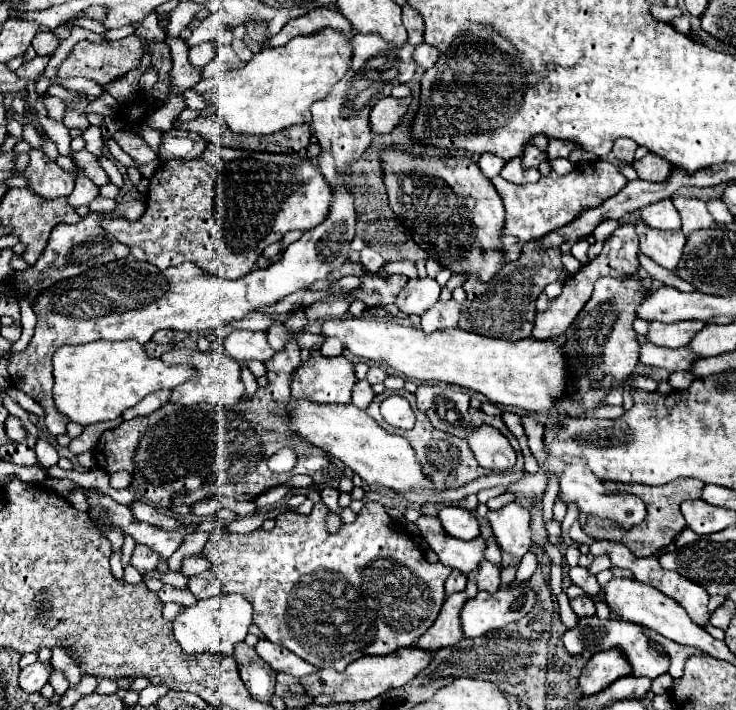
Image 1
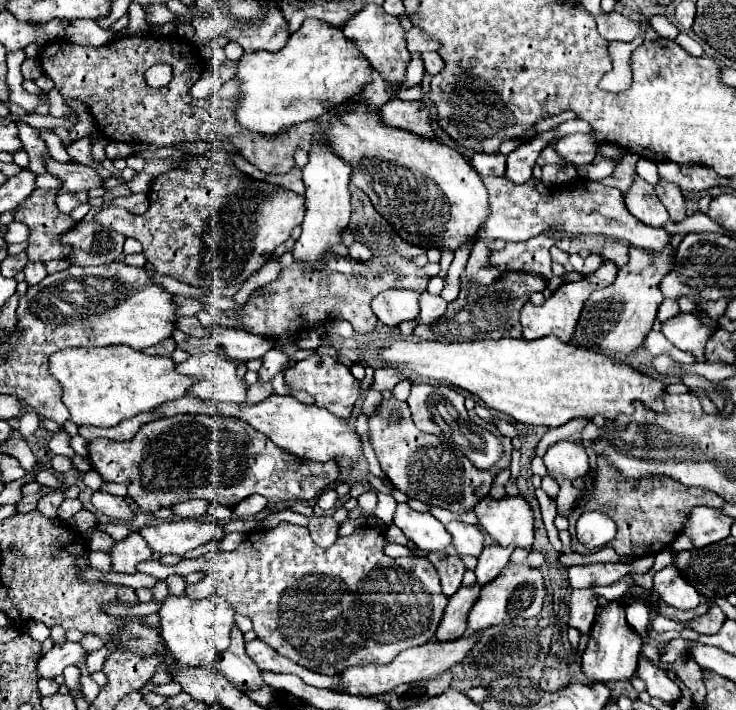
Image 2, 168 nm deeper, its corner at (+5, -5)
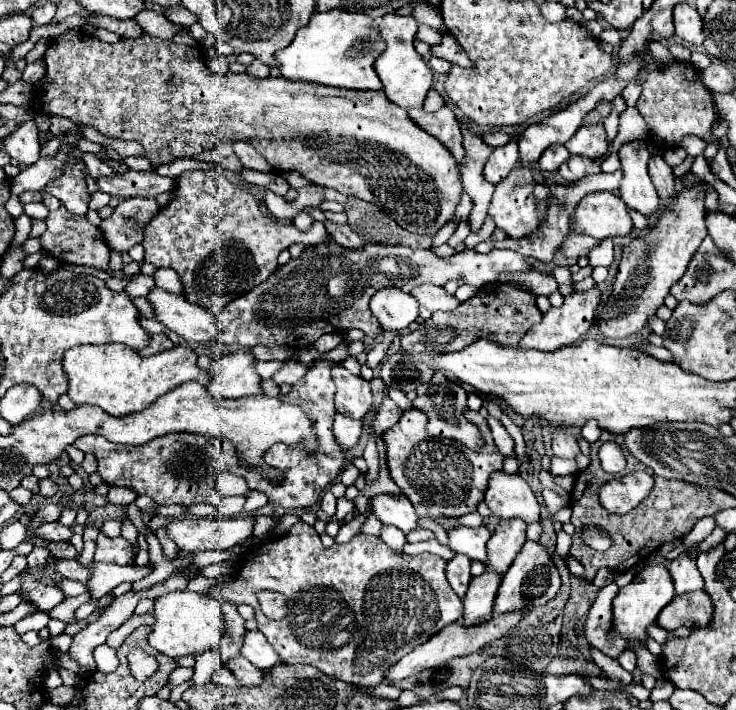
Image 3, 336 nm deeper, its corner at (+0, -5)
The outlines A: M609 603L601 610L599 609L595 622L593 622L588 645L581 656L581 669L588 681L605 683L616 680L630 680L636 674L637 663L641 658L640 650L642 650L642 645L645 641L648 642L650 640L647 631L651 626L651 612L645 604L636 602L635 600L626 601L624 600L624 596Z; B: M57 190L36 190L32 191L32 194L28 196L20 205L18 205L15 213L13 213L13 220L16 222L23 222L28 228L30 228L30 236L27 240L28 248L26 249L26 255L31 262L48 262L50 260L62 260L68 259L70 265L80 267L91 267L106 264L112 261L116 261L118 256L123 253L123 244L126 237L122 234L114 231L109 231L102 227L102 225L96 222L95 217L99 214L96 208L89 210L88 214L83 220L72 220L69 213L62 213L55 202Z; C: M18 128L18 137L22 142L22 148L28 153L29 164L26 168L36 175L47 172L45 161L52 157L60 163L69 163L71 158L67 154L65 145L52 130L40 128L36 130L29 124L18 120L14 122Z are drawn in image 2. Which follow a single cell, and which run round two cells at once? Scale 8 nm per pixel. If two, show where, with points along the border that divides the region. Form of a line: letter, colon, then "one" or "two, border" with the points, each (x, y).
A: two, border (617, 600), (623, 606), (626, 621), (645, 640)
B: two, border (77, 221), (62, 237), (72, 248), (68, 258)
C: two, border (37, 130), (37, 135), (43, 141), (50, 156)

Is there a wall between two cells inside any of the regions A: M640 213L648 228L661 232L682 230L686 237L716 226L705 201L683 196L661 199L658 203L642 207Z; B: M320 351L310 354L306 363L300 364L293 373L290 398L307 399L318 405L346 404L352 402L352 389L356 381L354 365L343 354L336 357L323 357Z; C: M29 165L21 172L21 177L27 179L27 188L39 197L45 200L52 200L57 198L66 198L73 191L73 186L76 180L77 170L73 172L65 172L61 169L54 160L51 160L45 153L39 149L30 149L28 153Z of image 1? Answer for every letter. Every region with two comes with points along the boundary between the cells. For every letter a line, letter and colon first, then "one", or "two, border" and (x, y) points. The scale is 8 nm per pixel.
A: two, border (672, 198), (671, 202), (678, 212), (682, 229)
B: one
C: one

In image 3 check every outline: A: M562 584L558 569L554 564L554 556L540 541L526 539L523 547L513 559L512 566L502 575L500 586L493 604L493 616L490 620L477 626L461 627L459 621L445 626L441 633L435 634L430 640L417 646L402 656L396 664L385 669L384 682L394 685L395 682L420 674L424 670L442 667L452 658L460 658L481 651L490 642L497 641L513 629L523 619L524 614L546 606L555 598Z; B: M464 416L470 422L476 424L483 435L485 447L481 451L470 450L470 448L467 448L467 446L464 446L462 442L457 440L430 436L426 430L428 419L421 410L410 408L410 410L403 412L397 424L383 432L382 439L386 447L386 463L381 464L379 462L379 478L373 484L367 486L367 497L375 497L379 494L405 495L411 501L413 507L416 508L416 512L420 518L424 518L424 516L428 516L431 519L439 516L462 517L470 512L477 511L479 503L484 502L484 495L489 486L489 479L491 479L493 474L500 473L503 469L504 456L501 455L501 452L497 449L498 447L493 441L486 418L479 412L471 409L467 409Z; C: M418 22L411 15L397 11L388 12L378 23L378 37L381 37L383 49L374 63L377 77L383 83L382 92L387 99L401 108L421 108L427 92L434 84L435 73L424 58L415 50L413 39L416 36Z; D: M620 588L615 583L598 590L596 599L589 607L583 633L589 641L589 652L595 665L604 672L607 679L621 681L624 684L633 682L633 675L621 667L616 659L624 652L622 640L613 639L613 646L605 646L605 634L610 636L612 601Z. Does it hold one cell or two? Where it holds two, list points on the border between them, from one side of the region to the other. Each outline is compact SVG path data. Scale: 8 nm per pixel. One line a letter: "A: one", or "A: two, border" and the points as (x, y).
A: two, border (526, 612), (520, 610), (517, 612), (495, 613), (493, 615)
B: two, border (386, 462), (386, 467), (392, 481), (404, 494)
C: one
D: two, border (590, 645), (603, 652), (615, 658)

